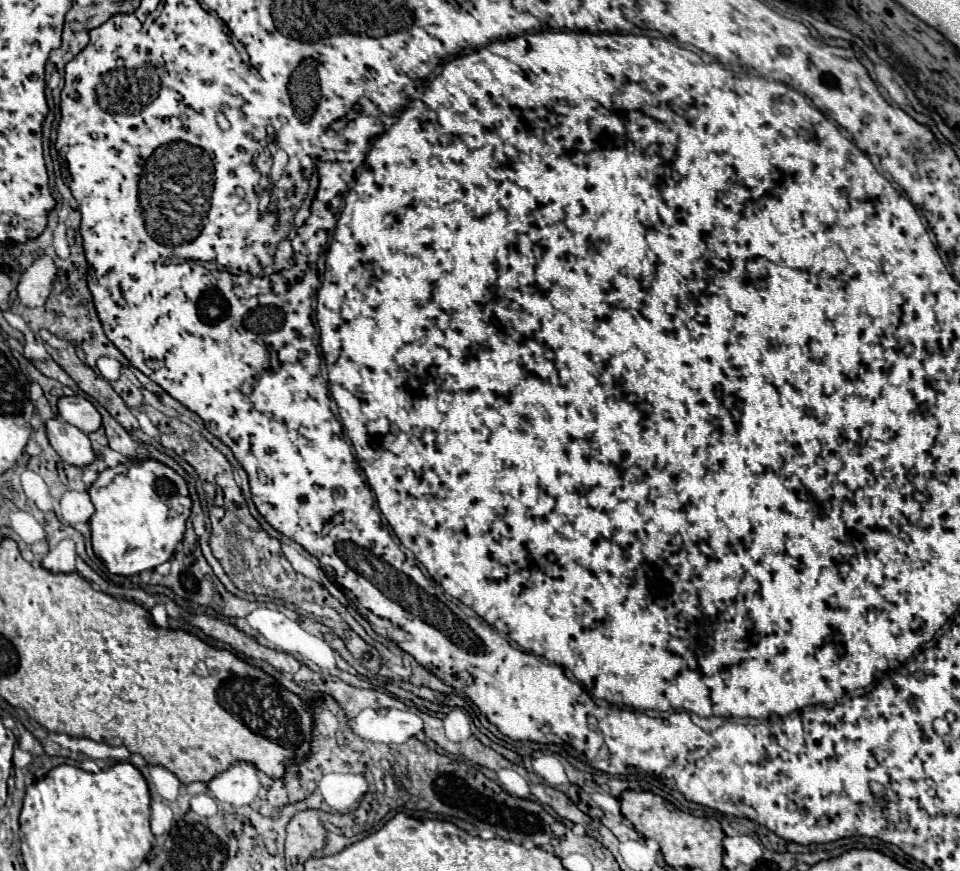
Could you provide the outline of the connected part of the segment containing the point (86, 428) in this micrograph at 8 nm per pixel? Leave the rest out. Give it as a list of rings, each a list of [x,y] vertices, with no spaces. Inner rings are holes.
[[[64,396],[64,398],[60,398],[58,410],[60,410],[60,416],[66,422],[74,424],[76,428],[80,428],[86,434],[96,432],[102,426],[100,412],[94,408],[92,402],[88,402],[82,396]]]

